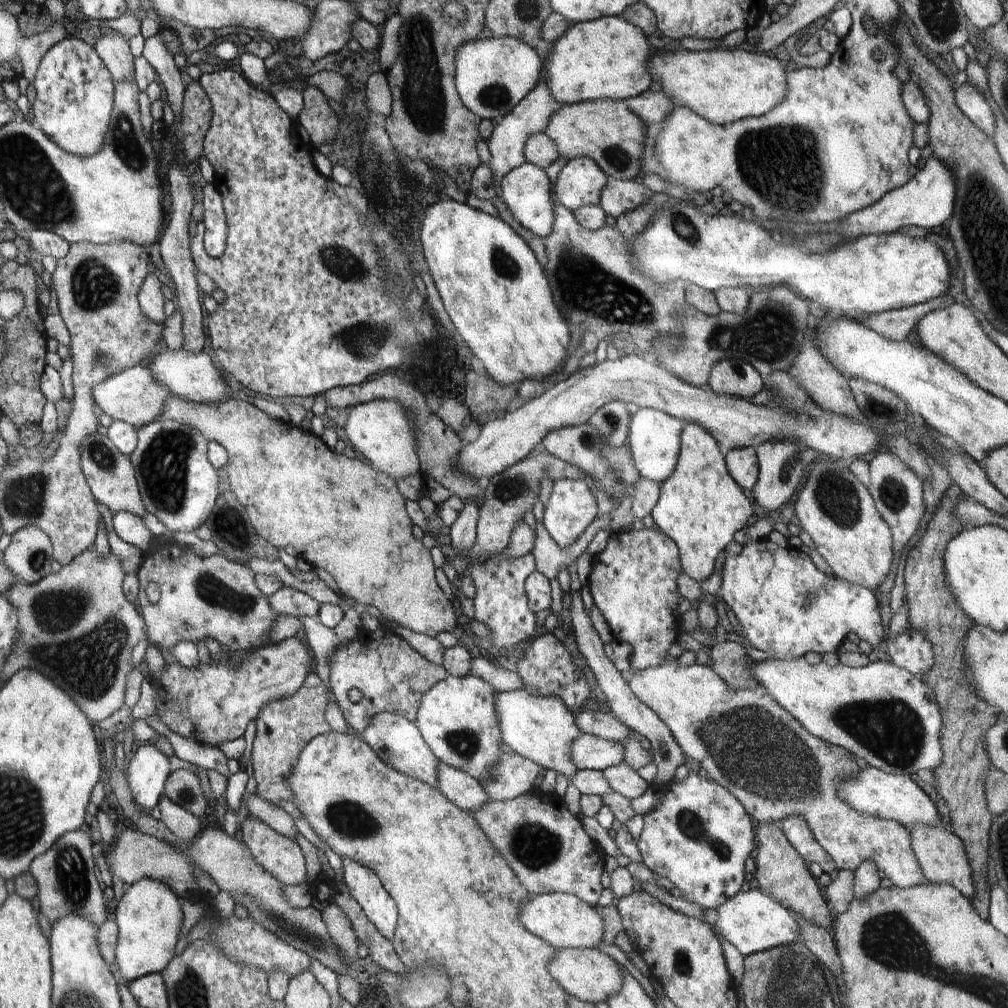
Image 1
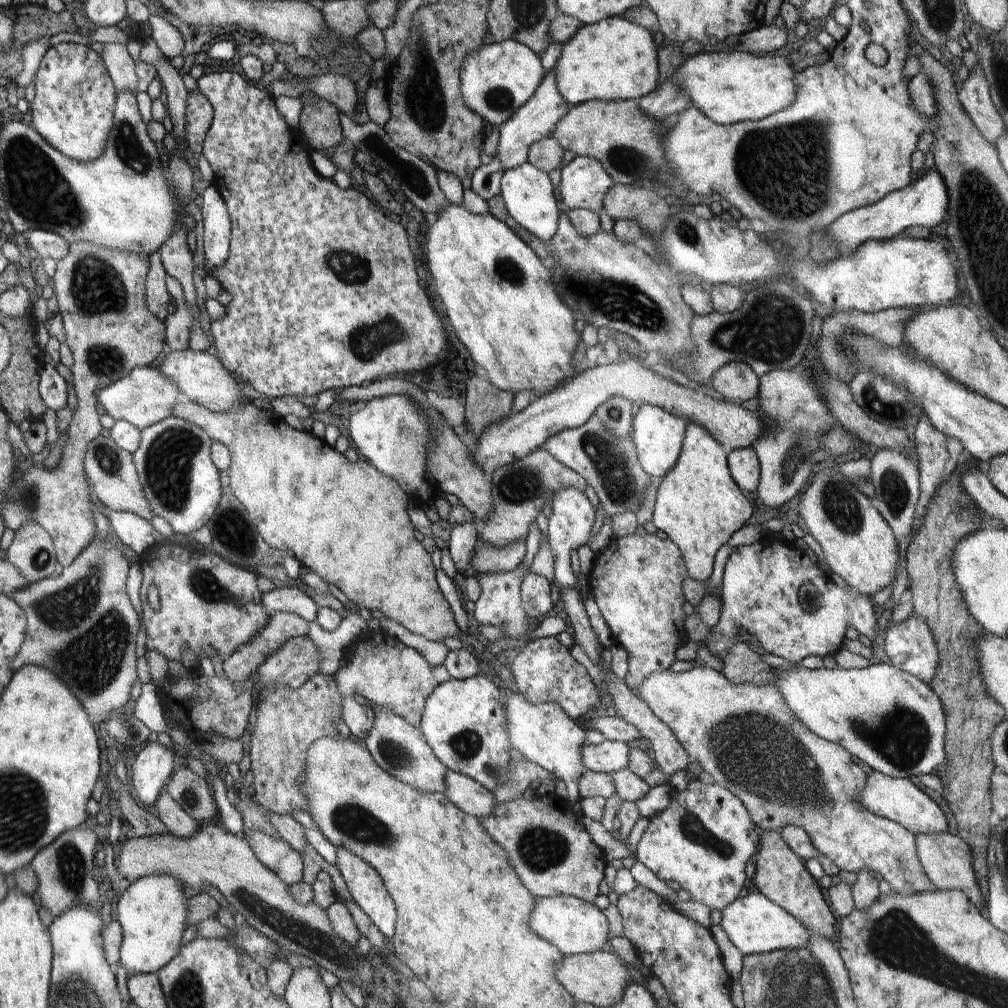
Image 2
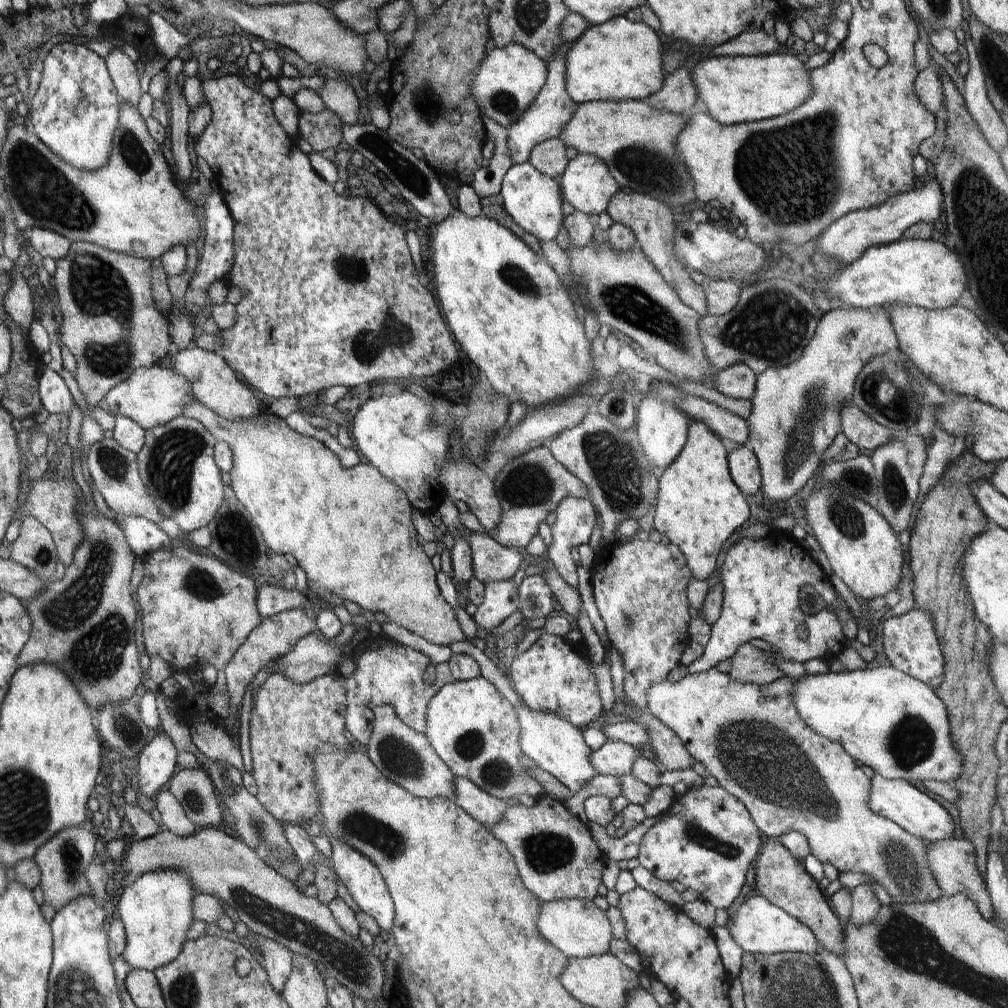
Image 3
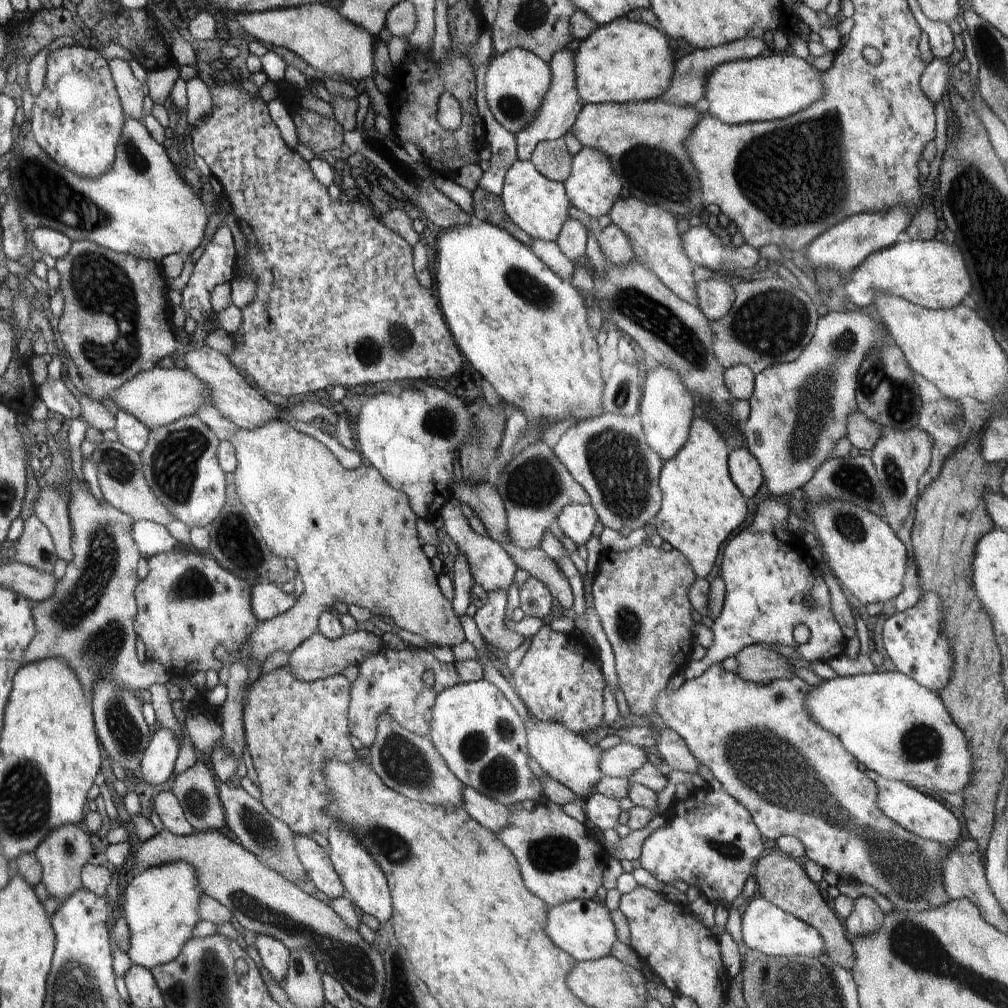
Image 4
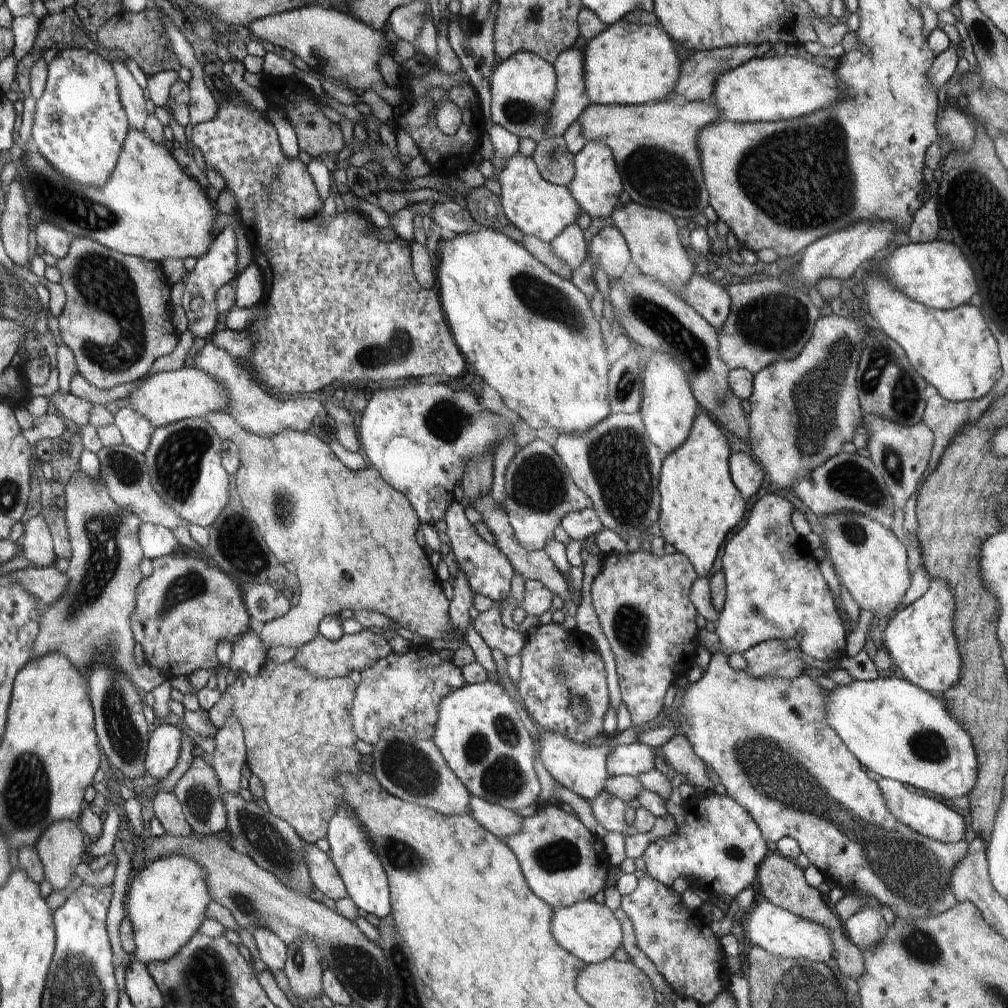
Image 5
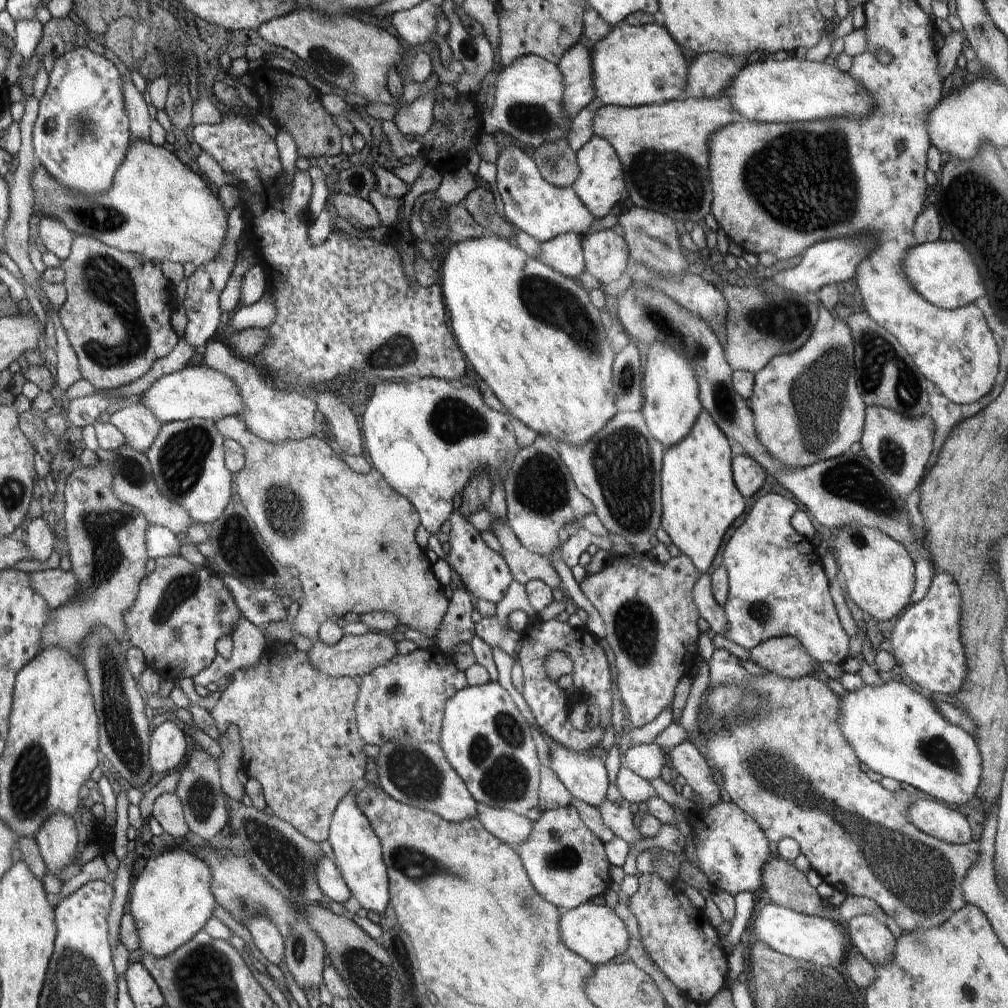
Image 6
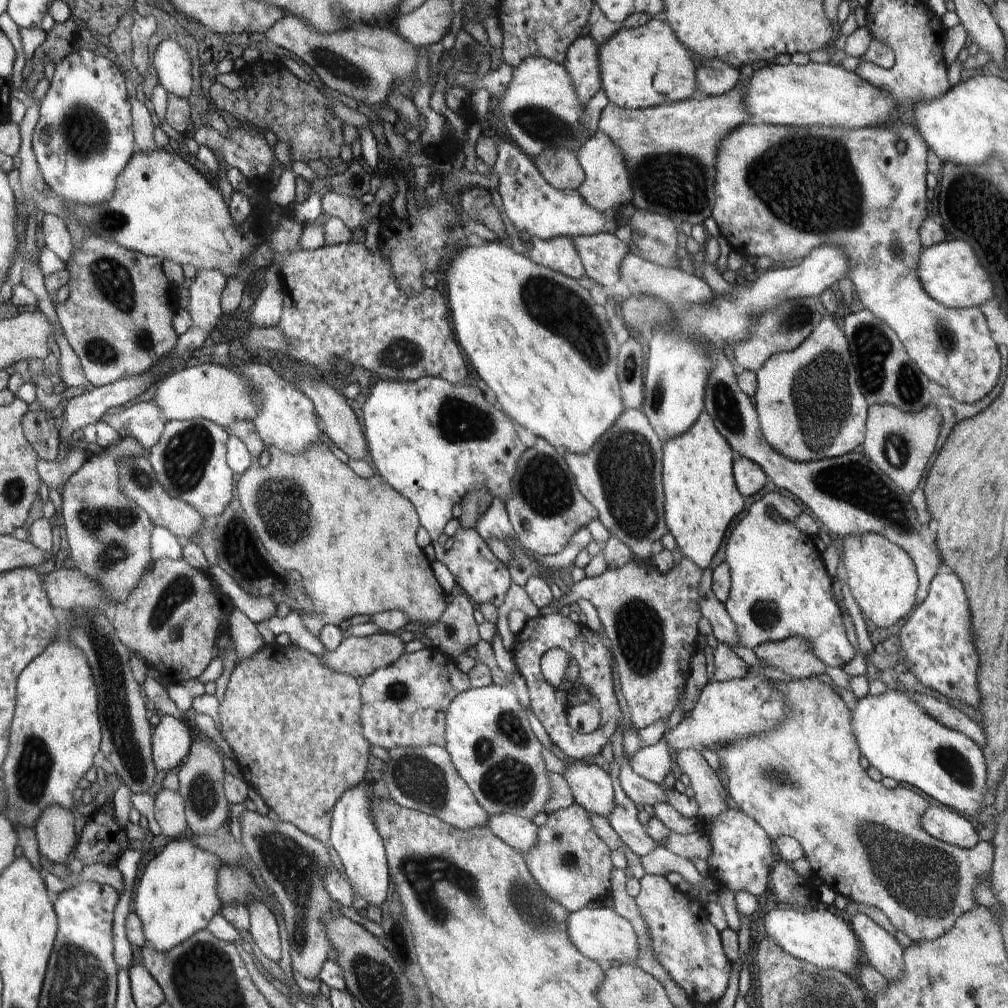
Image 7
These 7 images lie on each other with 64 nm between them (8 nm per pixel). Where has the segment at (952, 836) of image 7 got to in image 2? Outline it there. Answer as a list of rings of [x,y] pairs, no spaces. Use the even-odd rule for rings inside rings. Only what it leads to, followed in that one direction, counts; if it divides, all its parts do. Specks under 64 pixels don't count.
[[[870,772],[866,775],[866,788],[860,790],[858,802],[862,808],[876,816],[896,821],[914,836],[916,834],[948,833],[946,815],[934,800],[924,791],[913,785],[909,778],[890,778],[880,772]]]

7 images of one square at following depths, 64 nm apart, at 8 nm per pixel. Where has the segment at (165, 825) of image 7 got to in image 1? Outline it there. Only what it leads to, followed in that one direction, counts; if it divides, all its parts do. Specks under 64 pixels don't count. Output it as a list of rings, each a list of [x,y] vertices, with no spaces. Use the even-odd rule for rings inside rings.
[[[166,795],[160,796],[157,805],[161,812],[160,820],[180,841],[194,840],[200,834],[202,830],[200,818],[172,802]]]

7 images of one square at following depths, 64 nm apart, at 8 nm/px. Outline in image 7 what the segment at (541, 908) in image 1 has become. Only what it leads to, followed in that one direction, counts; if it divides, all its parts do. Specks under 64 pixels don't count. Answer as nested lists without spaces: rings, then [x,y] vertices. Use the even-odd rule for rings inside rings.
[[[594,903],[578,912],[571,912],[566,920],[568,936],[572,946],[582,952],[584,956],[596,962],[622,962],[638,968],[638,938],[632,924],[622,918],[615,910]]]

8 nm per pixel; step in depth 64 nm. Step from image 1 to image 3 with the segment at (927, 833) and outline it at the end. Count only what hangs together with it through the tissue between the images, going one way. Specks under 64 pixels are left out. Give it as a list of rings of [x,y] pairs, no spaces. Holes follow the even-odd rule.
[[[954,837],[938,840],[938,842],[926,841],[926,860],[928,860],[930,872],[934,874],[934,880],[938,882],[944,897],[952,898],[956,894],[964,894],[966,898],[977,905],[977,909],[986,920],[996,924],[990,894],[986,890],[985,880],[980,876],[976,866],[975,848],[968,840],[965,838],[958,840]]]

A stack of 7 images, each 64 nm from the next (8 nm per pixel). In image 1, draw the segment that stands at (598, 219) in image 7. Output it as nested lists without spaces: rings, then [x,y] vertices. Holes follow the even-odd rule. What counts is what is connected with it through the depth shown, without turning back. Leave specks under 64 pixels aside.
[[[528,161],[519,167],[513,168],[504,175],[500,182],[500,196],[504,204],[510,209],[512,216],[524,226],[539,236],[546,238],[552,232],[554,224],[554,195],[552,184],[546,175],[546,171]]]

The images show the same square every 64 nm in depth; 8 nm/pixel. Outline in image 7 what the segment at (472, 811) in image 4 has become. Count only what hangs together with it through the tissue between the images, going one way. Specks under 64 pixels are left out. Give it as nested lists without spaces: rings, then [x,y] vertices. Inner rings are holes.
[[[489,814],[487,827],[523,856],[534,848],[538,838],[538,827],[531,820],[518,815]]]

